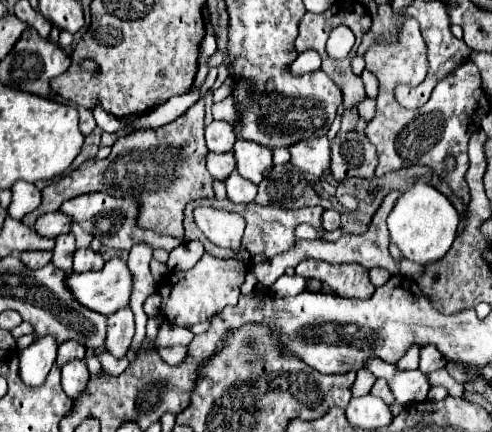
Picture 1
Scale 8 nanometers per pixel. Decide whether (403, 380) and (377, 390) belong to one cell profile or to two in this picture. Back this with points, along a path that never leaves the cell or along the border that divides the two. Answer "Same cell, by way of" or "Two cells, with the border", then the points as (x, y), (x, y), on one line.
Two cells, with the border (377, 378), (384, 378), (390, 384), (392, 393), (395, 397), (395, 401)

